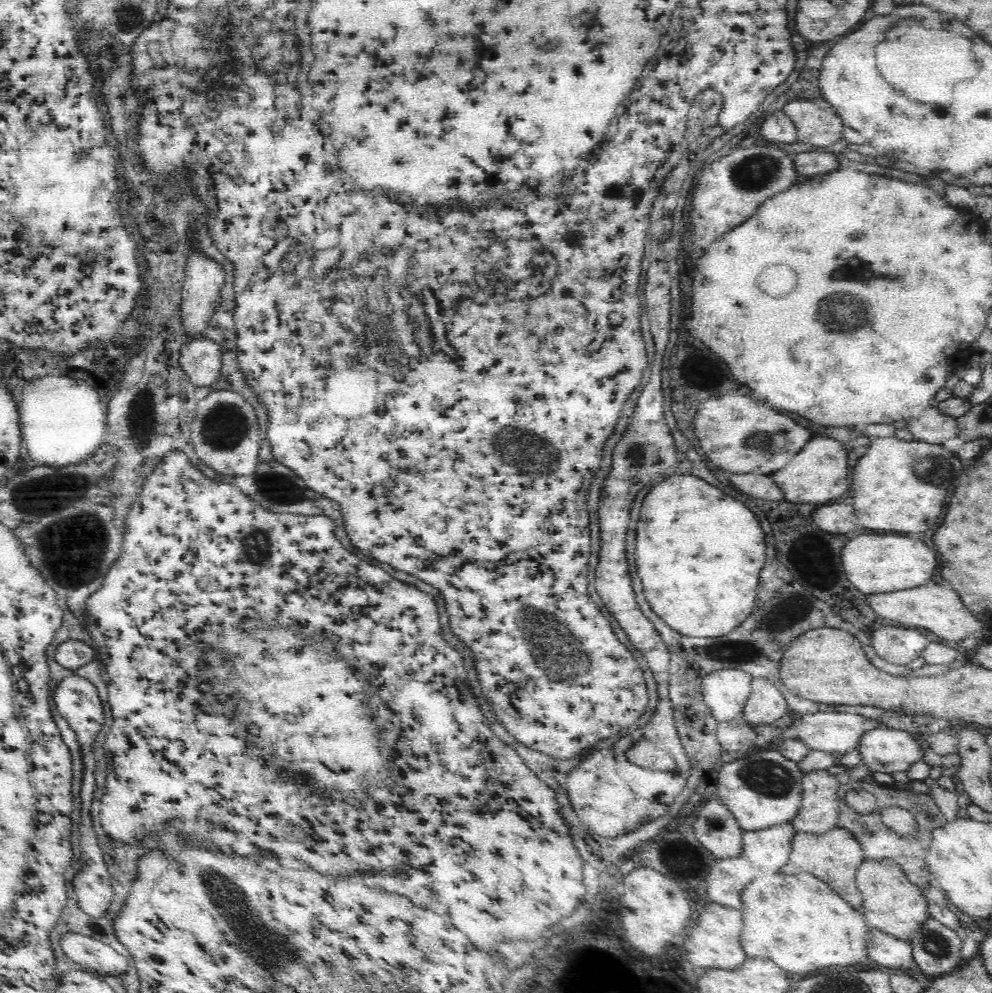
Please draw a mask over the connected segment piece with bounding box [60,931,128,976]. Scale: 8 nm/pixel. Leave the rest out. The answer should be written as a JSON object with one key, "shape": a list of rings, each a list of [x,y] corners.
{"shape":[[[62,932],[60,946],[64,954],[84,970],[100,970],[100,974],[118,976],[128,968],[126,958],[118,956],[110,946],[77,933]]]}

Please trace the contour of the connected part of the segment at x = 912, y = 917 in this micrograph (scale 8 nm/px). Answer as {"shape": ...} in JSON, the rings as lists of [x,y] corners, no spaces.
{"shape":[[[889,859],[864,860],[855,872],[855,885],[863,896],[864,920],[871,929],[890,934],[894,939],[910,942],[914,933],[919,932],[922,923],[929,918],[928,901],[923,892],[914,886],[903,870]]]}

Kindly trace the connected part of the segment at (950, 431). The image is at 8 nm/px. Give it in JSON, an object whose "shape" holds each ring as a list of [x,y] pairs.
{"shape":[[[936,404],[925,408],[917,417],[907,419],[908,430],[918,441],[942,444],[958,434],[956,417],[938,409]]]}

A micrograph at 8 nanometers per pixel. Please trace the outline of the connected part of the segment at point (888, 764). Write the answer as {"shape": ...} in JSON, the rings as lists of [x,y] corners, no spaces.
{"shape":[[[876,726],[864,731],[855,745],[861,763],[871,772],[906,771],[921,760],[916,738],[903,730]]]}

